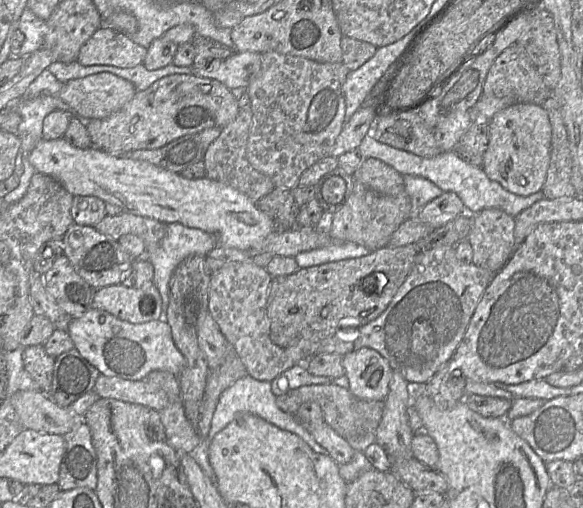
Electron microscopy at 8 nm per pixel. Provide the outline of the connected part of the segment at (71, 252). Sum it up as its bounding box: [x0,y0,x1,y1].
[62,223,137,290]

